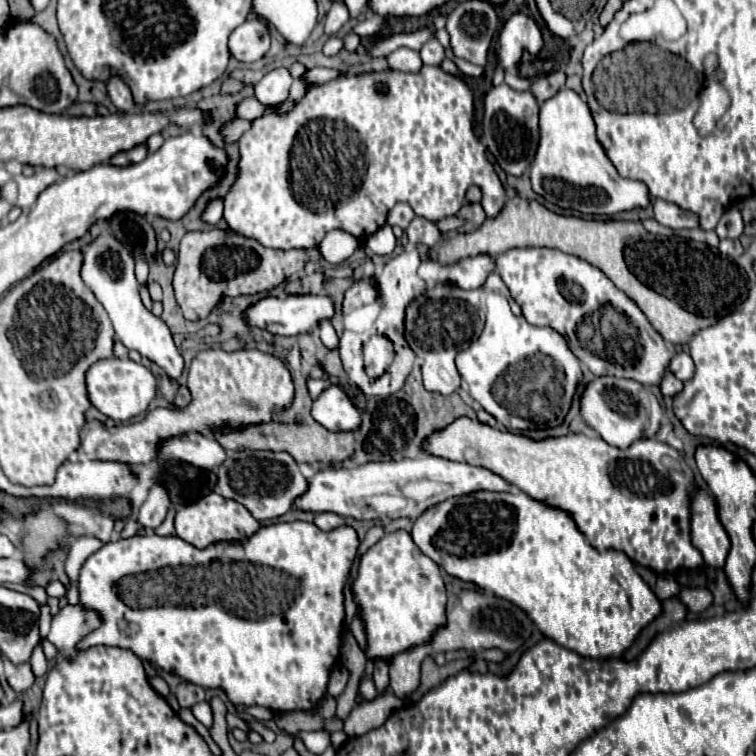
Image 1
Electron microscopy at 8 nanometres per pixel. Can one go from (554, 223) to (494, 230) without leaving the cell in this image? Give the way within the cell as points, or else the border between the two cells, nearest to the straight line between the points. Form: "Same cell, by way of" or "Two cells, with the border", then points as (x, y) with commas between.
Same cell, by way of (524, 226)

